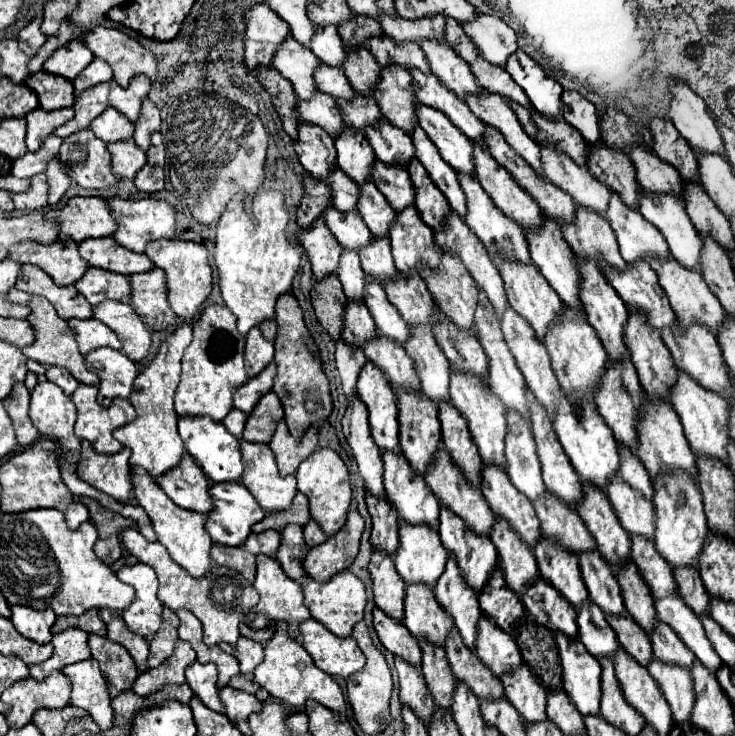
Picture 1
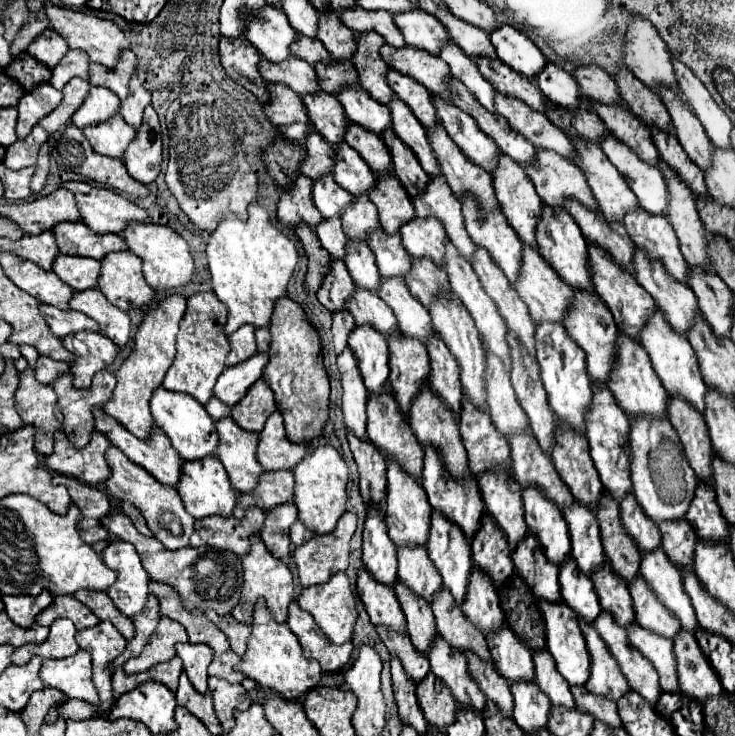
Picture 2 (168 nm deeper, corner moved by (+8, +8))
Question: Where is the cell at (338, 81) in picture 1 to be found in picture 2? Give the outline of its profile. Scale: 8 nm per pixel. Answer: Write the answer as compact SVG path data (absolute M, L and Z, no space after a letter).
M297 33L297 43L293 43L291 47L291 53L303 61L307 61L309 65L315 65L315 63L329 63L331 57L329 57L329 51L325 49L325 45L317 39L309 39L301 33Z

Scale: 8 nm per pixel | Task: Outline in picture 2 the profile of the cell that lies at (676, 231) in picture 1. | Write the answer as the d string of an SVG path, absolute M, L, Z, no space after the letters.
M609 133L609 139L605 139L601 149L625 177L627 185L637 195L639 205L649 213L665 215L669 195L659 167L641 163L641 159L637 159L637 155L633 155L633 151L629 151L629 147L625 147L625 143L621 143L613 133Z

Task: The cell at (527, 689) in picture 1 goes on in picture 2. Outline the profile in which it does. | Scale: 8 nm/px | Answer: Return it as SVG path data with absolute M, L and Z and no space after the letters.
M507 625L501 627L497 635L489 635L487 643L489 643L491 657L497 665L497 671L505 679L509 681L535 679L535 665L533 665L529 647L525 647L525 643L521 643L521 639L517 639Z

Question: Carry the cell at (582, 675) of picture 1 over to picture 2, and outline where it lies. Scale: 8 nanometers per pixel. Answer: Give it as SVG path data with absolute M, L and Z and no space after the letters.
M539 601L543 619L545 619L545 633L547 633L547 651L553 655L559 673L567 679L569 685L585 685L589 679L589 651L585 647L585 639L581 635L577 615L565 607L565 601L561 603L545 603Z

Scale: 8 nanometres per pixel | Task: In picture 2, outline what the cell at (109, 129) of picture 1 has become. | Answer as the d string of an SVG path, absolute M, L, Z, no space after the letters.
M91 87L85 103L73 113L71 119L77 127L103 123L119 111L119 103L121 101L117 99L117 95L113 95L113 91L109 91L107 87Z

